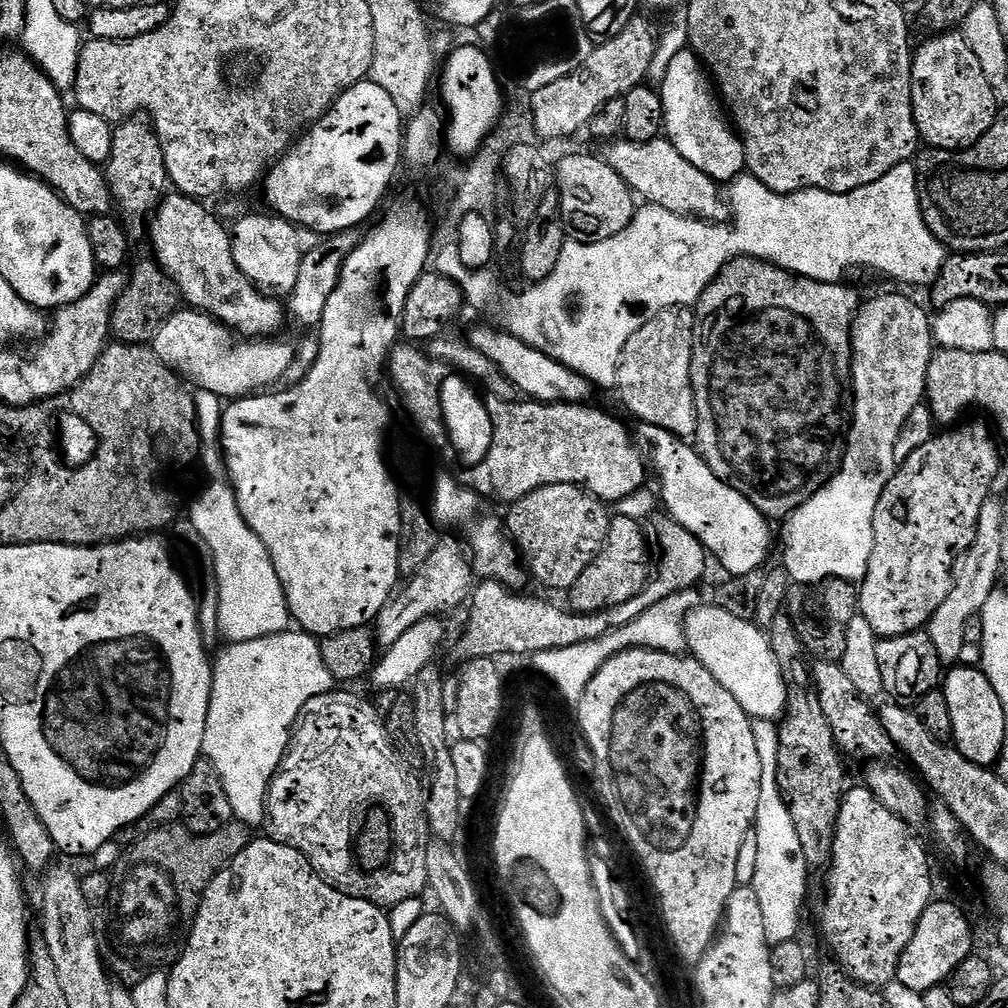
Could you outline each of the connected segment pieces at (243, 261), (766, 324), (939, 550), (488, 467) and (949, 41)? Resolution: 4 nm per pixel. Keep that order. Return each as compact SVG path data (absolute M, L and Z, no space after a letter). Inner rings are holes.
M279 214L267 215L244 216L236 225L231 225L234 262L255 288L270 296L288 298L298 282L298 270L305 253L305 249L300 248L302 232Z
M738 256L735 260L729 260L720 269L720 273L706 286L706 290L700 296L699 302L694 306L694 315L698 321L696 326L696 341L692 347L692 393L694 394L694 402L696 403L694 447L699 452L700 457L706 462L706 466L710 466L710 470L714 470L714 474L718 474L718 478L722 478L722 482L726 482L731 488L738 490L762 515L771 518L773 521L777 520L776 522L783 521L795 508L802 507L815 492L823 488L831 480L834 473L836 473L836 469L840 466L840 458L844 454L842 437L847 433L852 419L852 322L862 303L862 297L854 289L847 288L846 285L847 283L844 282L823 284L805 276L795 276L793 272L787 272L786 269L779 268L776 264L770 264L766 260L756 260L753 256Z
M968 424L965 428L956 426L933 435L926 446L914 450L910 458L899 461L886 490L878 498L872 519L874 550L858 588L859 615L870 622L877 638L921 631L938 610L938 606L946 602L946 594L950 594L952 589L952 569L961 554L974 542L980 511L990 498L991 492L988 491L1000 472L997 441L993 429L985 424Z
M508 402L503 405L501 412L498 410L492 412L493 420L493 444L490 446L489 453L486 454L484 463L478 468L480 480L471 481L470 487L477 496L487 498L487 496L497 496L500 500L508 500L507 502L515 502L520 500L526 494L530 494L534 490L538 490L542 486L550 486L551 484L577 484L579 488L586 492L591 492L600 500L605 502L619 502L627 498L627 496L635 496L640 488L645 487L644 480L644 464L646 468L646 460L642 455L641 449L634 443L633 437L630 435L630 428L623 424L620 420L615 420L608 412L603 412L600 408L588 408L587 403L583 404L542 404L539 402Z
M949 30L939 34L929 35L929 40L921 48L915 49L912 58L912 113L916 128L920 131L921 141L929 148L941 148L947 152L960 152L963 148L974 146L990 126L994 126L998 103L997 89L986 82L986 74L974 58L974 50L966 46L963 31Z

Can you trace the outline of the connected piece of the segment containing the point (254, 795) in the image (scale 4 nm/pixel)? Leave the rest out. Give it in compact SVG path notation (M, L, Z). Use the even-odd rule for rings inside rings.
M303 630L228 644L217 656L215 653L203 755L218 770L239 823L265 823L268 787L283 765L296 719L310 698L333 688L317 637Z

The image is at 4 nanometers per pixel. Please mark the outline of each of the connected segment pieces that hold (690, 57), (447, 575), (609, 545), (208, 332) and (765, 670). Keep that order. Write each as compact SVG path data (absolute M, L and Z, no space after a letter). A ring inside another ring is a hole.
M685 50L674 54L664 79L659 81L658 91L664 107L663 131L666 133L667 140L678 150L678 154L682 154L682 158L686 158L686 162L698 166L698 170L702 170L702 174L706 174L711 180L717 182L731 182L745 171L744 143L740 140L735 127L730 123L717 93L714 91L713 81L695 52Z
M445 535L434 546L434 554L422 565L403 585L400 591L393 595L374 621L376 642L381 649L394 646L398 638L410 630L416 623L422 622L428 617L435 617L442 612L452 612L456 607L467 605L474 587L474 573L469 553L452 536ZM408 584L408 585L406 585ZM405 587L405 588L404 588Z
M619 514L613 515L608 521L608 533L602 550L582 570L582 578L578 578L574 595L580 601L574 604L578 612L602 612L606 608L613 608L622 602L630 602L647 586L650 579L650 560L648 564L648 544L644 541L641 521L631 520Z
M185 307L173 312L150 346L166 362L169 371L186 378L193 389L221 398L240 398L253 390L267 389L267 384L287 374L292 364L292 348L280 338L252 338L235 344L232 336L230 329L213 316Z
M697 606L683 617L687 651L734 694L738 706L753 720L779 721L786 706L786 688L767 635L752 620L734 618L715 606L704 607Z

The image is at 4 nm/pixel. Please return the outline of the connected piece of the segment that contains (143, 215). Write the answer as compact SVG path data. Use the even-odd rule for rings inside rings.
M144 118L122 120L113 127L112 149L106 165L108 189L112 192L115 207L118 212L120 208L119 215L133 233L140 232L143 228L145 231L146 221L159 208L170 184L160 139L156 137L156 129L147 119L140 119Z

